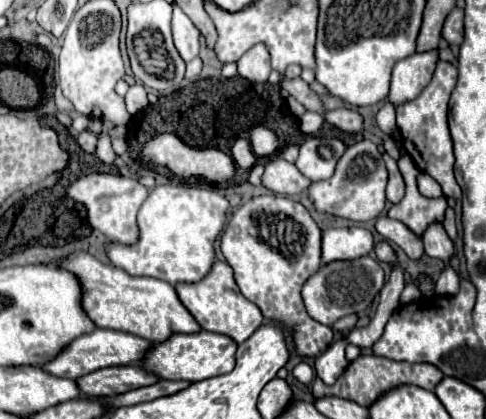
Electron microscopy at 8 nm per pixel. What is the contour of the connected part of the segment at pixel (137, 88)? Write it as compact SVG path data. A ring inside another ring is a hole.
M141 83L129 87L129 91L125 93L125 105L127 105L129 113L133 113L133 115L135 115L135 113L141 113L141 111L149 105L149 101L147 101L147 91L145 91L145 87L143 87Z

